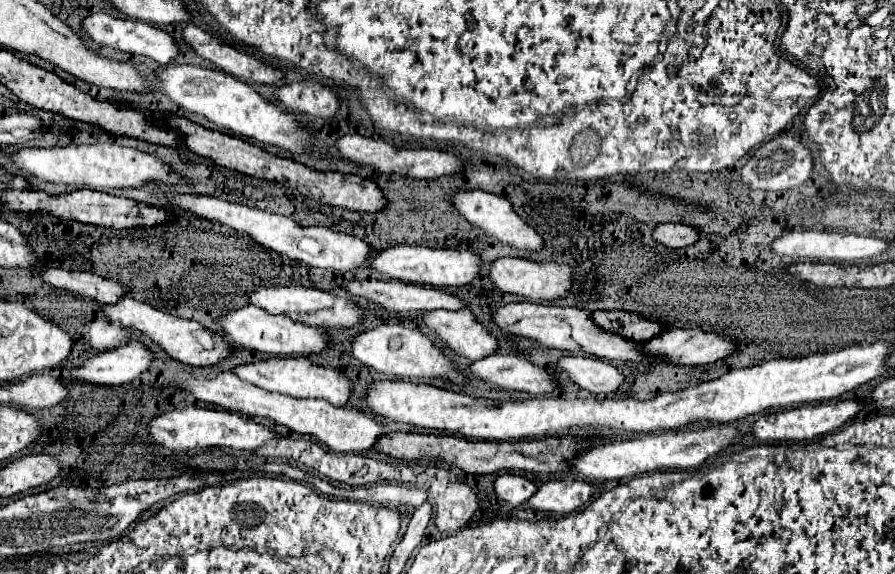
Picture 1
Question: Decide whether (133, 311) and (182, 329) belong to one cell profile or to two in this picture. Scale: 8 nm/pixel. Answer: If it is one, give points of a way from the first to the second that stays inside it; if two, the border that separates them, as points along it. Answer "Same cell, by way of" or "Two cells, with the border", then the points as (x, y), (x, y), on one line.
Same cell, by way of (157, 326)

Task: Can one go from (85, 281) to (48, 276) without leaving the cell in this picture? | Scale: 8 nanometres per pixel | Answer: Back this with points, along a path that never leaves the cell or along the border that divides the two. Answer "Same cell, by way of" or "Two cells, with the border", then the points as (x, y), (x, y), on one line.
Same cell, by way of (66, 278)

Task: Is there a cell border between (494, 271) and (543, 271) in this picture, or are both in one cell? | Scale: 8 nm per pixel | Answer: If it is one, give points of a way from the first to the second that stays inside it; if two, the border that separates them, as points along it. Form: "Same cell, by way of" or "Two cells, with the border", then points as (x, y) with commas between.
Same cell, by way of (521, 280)

